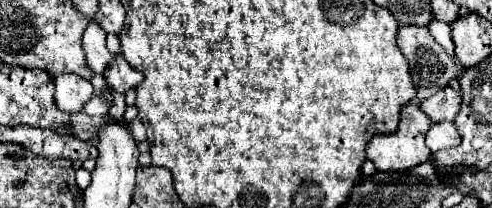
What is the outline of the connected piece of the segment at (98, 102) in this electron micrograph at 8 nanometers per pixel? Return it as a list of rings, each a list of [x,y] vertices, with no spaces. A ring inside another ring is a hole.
[[[106,89],[106,91],[102,91],[102,96],[94,95],[94,97],[91,98],[90,103],[84,106],[84,111],[92,116],[107,115],[110,109],[111,94],[112,90]]]

